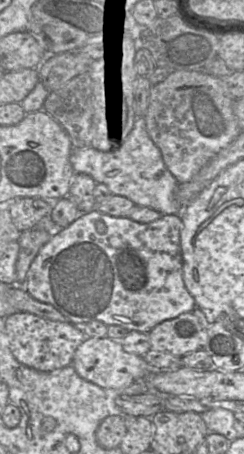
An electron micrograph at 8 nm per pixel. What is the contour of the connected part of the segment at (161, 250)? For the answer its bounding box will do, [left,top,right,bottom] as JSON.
[24,210,197,333]

